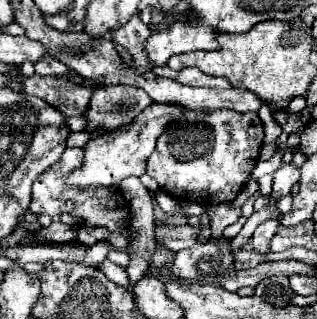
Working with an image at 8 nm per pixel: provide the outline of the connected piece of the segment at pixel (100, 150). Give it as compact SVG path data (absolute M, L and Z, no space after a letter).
M152 103L148 109L144 109L144 113L140 113L140 117L136 117L136 121L132 121L132 125L128 123L120 129L114 129L112 133L92 137L82 149L84 159L82 159L80 167L76 167L66 177L66 185L70 189L78 189L78 191L80 189L92 189L92 187L118 189L122 179L126 179L130 175L134 175L134 177L144 175L146 173L146 159L154 151L156 139L160 137L160 133L166 131L168 121L174 121L182 113L184 113L184 109L180 109L180 105L156 105L156 103Z

